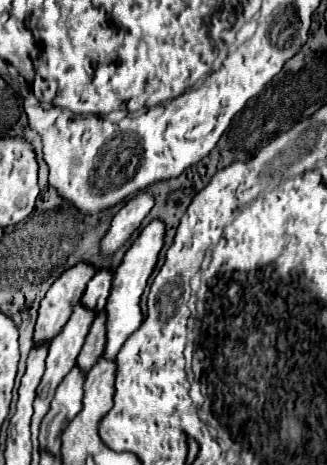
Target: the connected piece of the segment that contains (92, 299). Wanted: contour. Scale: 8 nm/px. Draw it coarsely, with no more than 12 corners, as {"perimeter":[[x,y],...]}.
{"perimeter":[[96,272],[82,296],[82,306],[104,312],[112,272]]}

